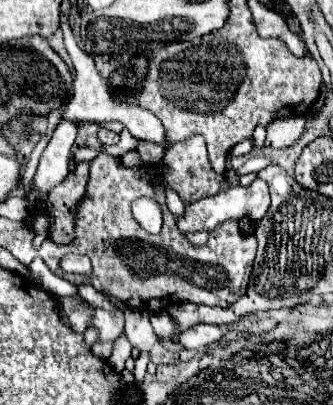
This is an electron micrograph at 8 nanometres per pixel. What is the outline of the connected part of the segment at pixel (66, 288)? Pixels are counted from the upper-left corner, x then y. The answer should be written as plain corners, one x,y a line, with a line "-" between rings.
36,258
36,260
28,266
28,274
38,276
38,286
44,288
46,292
54,294
56,298
60,298
60,300
62,300
62,298
74,298
74,300
78,300
80,304
86,306
86,302
84,302
84,298
80,296
78,288
76,288
74,284
70,284
70,282
58,278
56,274
52,274
52,272
44,266
44,262
42,262
40,258

